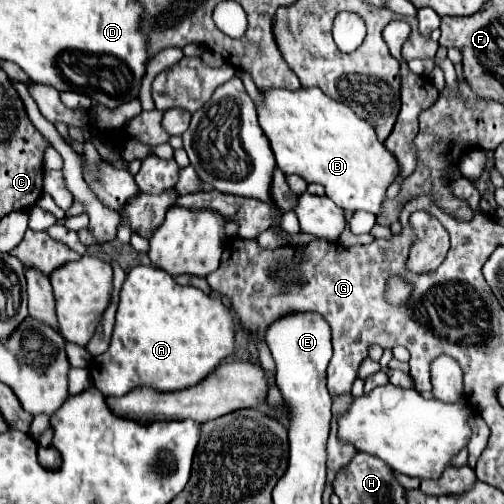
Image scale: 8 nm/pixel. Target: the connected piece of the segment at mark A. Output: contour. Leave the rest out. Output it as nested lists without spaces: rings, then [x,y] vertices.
[[[138,265],[126,275],[120,289],[110,347],[92,359],[96,371],[90,375],[104,397],[118,397],[140,385],[178,391],[202,381],[232,351],[234,323],[220,299],[212,299],[196,287],[178,285],[170,273],[158,267]]]

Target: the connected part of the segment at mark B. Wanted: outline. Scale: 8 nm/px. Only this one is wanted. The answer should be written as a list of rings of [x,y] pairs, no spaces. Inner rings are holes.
[[[300,87],[296,91],[288,89],[266,89],[260,91],[262,103],[256,107],[258,121],[264,135],[270,141],[276,167],[284,175],[300,175],[306,183],[320,183],[326,189],[326,195],[346,211],[370,211],[380,213],[380,203],[386,199],[386,189],[392,181],[398,179],[398,163],[394,155],[376,139],[374,127],[360,119],[350,107],[344,107],[340,101],[330,99],[318,87]]]

